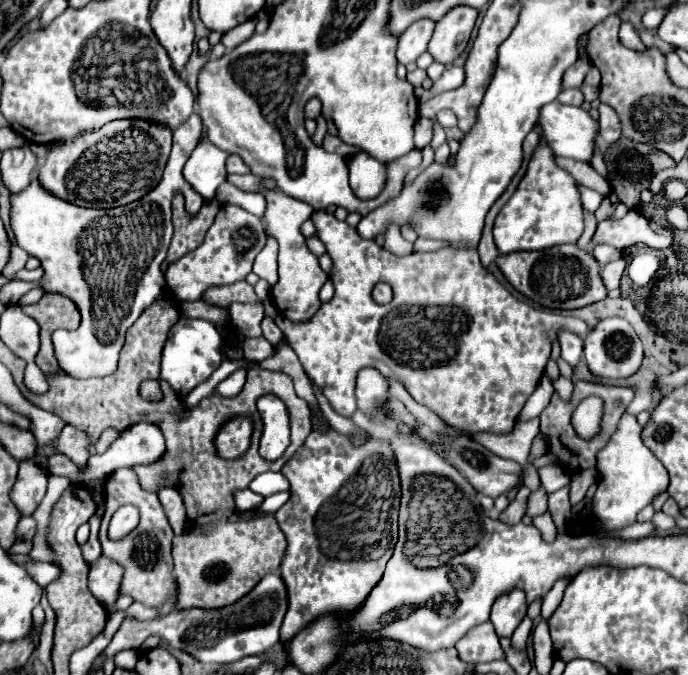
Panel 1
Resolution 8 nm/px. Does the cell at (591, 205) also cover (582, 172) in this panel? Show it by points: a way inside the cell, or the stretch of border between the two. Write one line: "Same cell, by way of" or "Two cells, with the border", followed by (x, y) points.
Two cells, with the border (577, 183), (581, 183), (582, 185), (589, 187), (590, 189), (595, 189), (596, 191), (599, 191), (602, 195), (605, 196)

